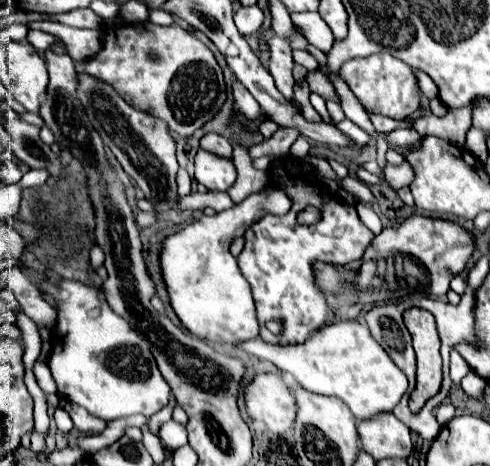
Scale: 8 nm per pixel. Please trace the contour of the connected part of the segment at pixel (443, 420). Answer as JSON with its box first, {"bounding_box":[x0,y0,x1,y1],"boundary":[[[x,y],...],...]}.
{"bounding_box":[436,403,456,425],"boundary":[[[442,403],[442,405],[438,407],[438,413],[436,413],[440,425],[446,425],[454,415],[456,415],[456,409],[454,409],[454,405],[450,405],[450,403]]]}

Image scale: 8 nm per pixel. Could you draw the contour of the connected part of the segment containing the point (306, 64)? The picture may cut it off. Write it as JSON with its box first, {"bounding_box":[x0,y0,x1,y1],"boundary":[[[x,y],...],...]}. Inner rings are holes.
{"bounding_box":[292,51,318,71],"boundary":[[[292,51],[292,59],[294,59],[294,63],[302,65],[306,71],[318,69],[318,61],[310,53],[306,53],[306,51]]]}

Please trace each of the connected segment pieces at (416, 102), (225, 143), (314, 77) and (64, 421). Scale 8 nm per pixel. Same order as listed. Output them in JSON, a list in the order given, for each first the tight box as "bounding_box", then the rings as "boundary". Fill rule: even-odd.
[{"bounding_box":[340,53,420,121],"boundary":[[[374,53],[370,57],[346,61],[340,69],[340,75],[354,91],[354,95],[360,99],[360,103],[374,113],[386,115],[396,121],[404,121],[420,109],[420,89],[412,67],[396,57],[390,57],[388,53]]]},{"bounding_box":[200,133,232,159],"boundary":[[[216,133],[204,135],[202,141],[200,141],[200,147],[204,151],[210,151],[210,153],[218,155],[218,157],[232,159],[232,145],[230,145],[230,141],[224,139],[224,137],[220,137],[220,135],[216,135]]]},{"bounding_box":[306,73,340,103],"boundary":[[[312,73],[312,75],[308,75],[306,81],[308,81],[308,85],[310,85],[310,91],[322,95],[326,101],[332,99],[332,101],[338,101],[338,103],[340,103],[340,97],[336,95],[336,89],[332,87],[332,83],[328,81],[326,75],[322,75],[322,73]]]},{"bounding_box":[54,408,73,433],"boundary":[[[56,408],[54,412],[54,419],[58,430],[68,433],[73,428],[72,420],[63,408]]]}]

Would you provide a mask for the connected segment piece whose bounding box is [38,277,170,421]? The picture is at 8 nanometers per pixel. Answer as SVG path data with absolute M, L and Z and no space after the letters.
M44 277L38 281L38 289L48 293L60 307L48 367L62 397L66 395L68 401L82 405L90 415L104 421L136 413L150 417L168 403L170 385L160 375L148 345L144 345L144 339L128 325L128 321L110 309L104 293L80 281L62 279L56 285Z

